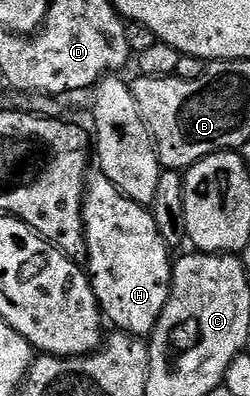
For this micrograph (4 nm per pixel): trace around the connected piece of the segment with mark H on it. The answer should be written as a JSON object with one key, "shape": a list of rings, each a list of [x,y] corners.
{"shape":[[[99,171],[94,172],[88,178],[87,188],[85,191],[85,247],[87,250],[87,272],[89,282],[93,284],[93,290],[97,296],[97,302],[101,305],[101,312],[104,320],[109,321],[114,326],[114,330],[129,334],[130,337],[148,338],[152,334],[153,328],[159,323],[159,315],[163,315],[163,307],[169,298],[169,286],[173,280],[173,261],[171,260],[171,250],[165,244],[163,235],[159,235],[159,227],[155,227],[155,219],[152,212],[146,206],[140,205],[132,201],[127,195],[123,195],[123,191],[119,191],[119,187],[115,187],[115,183],[111,183]]]}

